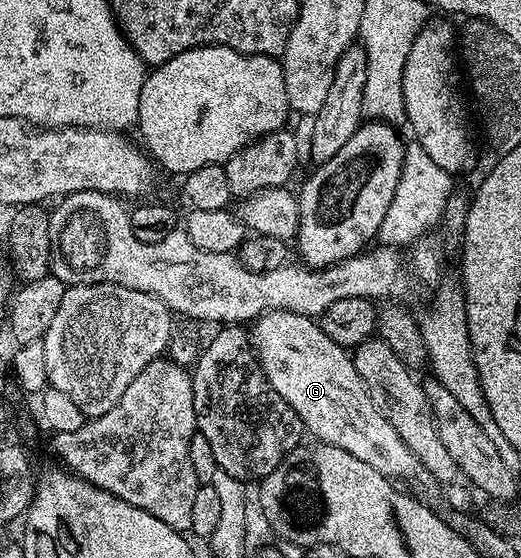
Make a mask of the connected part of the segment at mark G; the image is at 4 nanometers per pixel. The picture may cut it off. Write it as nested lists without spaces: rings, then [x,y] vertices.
[[[295,311],[264,313],[252,322],[251,340],[257,362],[271,387],[291,403],[308,436],[309,433],[313,436],[310,438],[322,445],[343,447],[347,455],[355,455],[355,459],[398,482],[417,481],[426,476],[419,459],[399,439],[399,431],[375,407],[363,379],[359,379],[359,371],[355,371],[350,350],[335,343],[314,318],[295,315]]]

